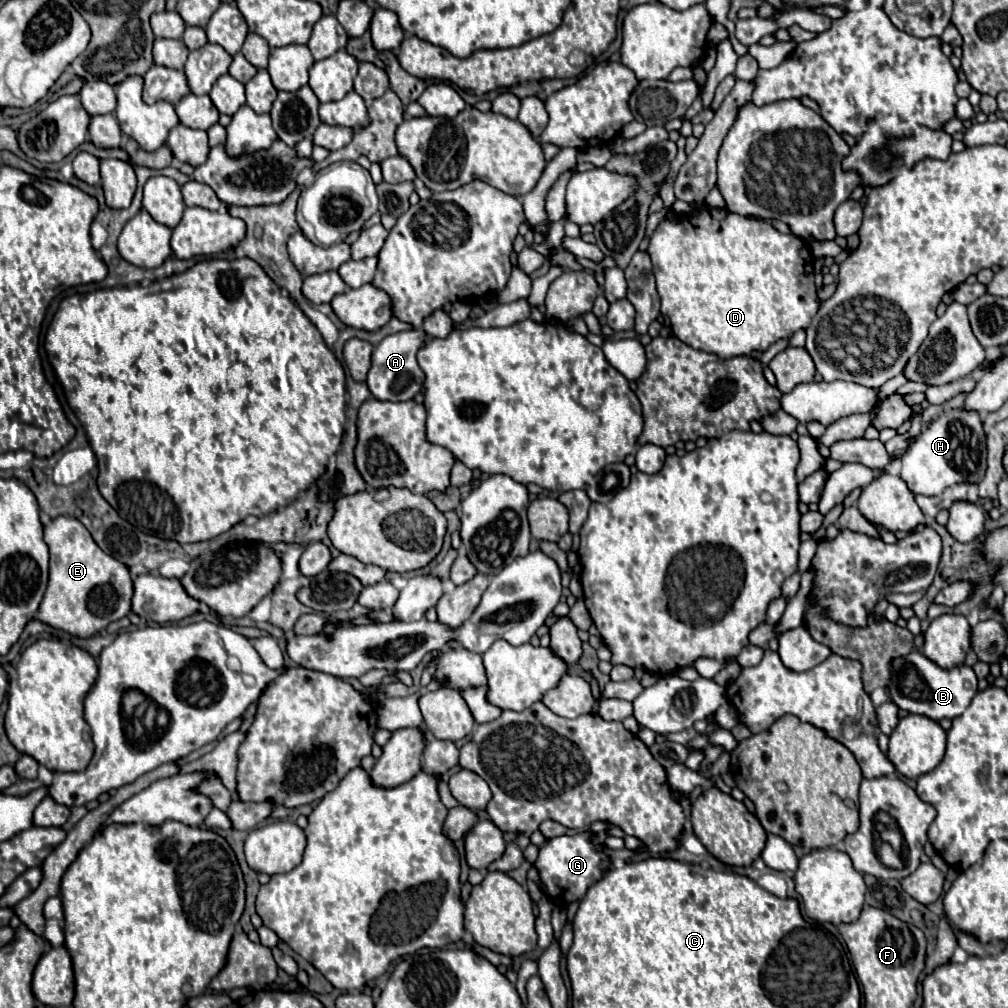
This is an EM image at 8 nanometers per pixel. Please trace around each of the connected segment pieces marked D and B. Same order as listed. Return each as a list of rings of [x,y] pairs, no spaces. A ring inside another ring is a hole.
[[[706,202],[692,204],[690,214],[668,218],[656,228],[648,244],[648,254],[662,300],[662,314],[670,320],[672,332],[694,350],[710,352],[718,358],[766,352],[774,342],[806,330],[820,308],[810,246],[802,238],[778,232],[760,218],[740,216],[726,208],[708,206]]]
[[[912,650],[908,656],[892,660],[892,678],[888,682],[888,694],[890,700],[906,712],[922,714],[932,720],[956,718],[964,712],[964,708],[970,704],[976,692],[978,692],[978,678],[974,670],[966,664],[944,670],[932,660],[928,660],[920,650]]]

